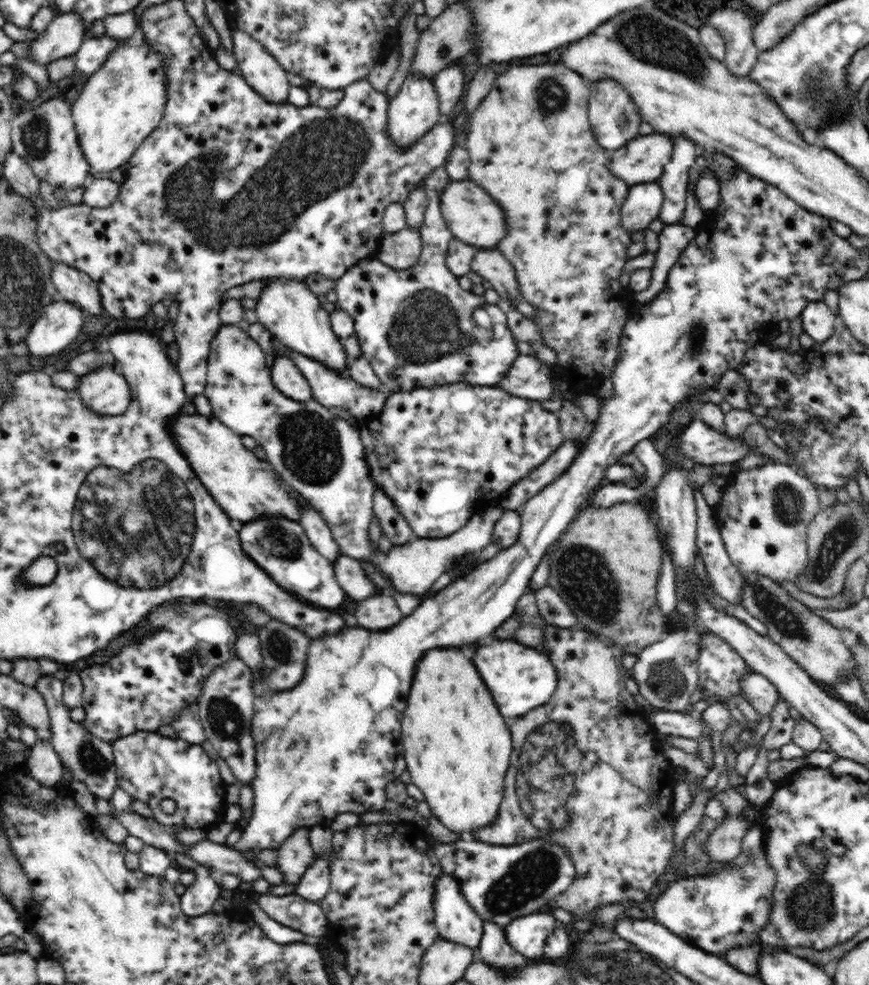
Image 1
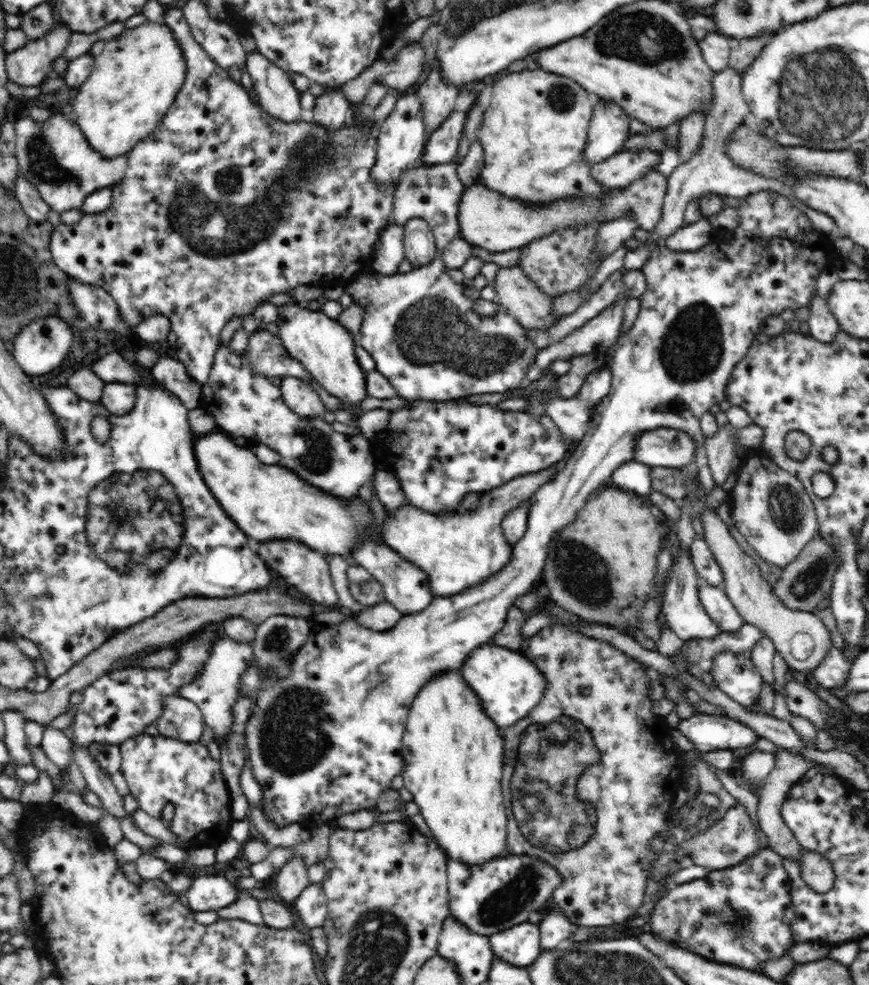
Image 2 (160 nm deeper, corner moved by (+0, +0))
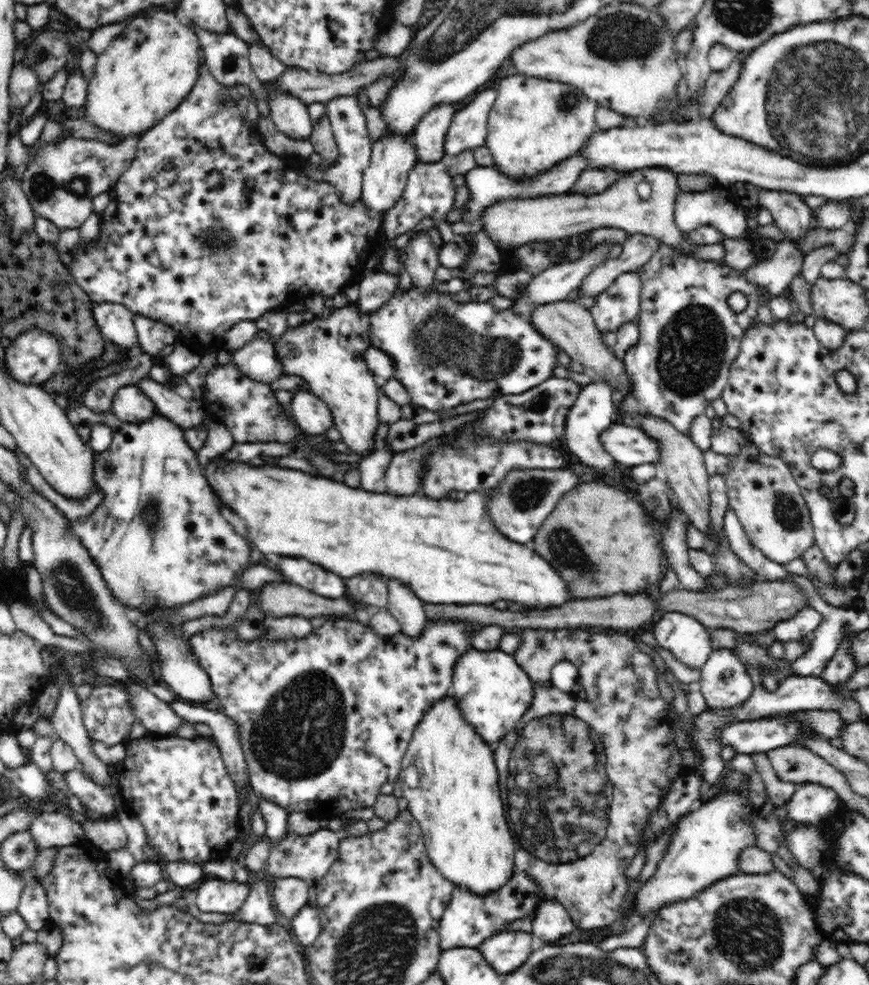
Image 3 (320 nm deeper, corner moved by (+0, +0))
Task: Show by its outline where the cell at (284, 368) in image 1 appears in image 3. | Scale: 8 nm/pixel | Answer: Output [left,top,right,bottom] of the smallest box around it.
[291,391,335,436]

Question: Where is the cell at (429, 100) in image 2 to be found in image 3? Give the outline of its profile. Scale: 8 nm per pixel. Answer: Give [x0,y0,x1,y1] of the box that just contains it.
[412,104,455,163]

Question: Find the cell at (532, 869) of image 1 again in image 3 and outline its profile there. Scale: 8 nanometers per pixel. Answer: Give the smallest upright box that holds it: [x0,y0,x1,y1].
[440,872,543,951]

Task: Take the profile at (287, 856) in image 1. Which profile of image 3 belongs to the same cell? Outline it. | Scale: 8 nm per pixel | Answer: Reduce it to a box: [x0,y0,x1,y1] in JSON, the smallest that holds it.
[272,878,309,920]

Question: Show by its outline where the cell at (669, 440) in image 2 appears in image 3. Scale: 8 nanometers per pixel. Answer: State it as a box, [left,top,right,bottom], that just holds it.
[600,422,660,467]

